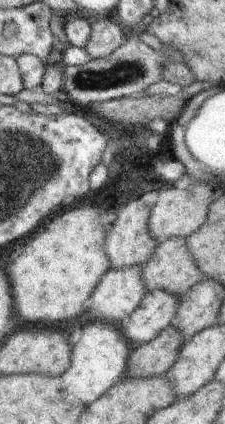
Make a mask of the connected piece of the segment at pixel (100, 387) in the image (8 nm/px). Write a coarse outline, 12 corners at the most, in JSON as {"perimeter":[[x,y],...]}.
{"perimeter":[[84,326],[62,376],[91,404],[126,374],[130,342],[117,326]]}

